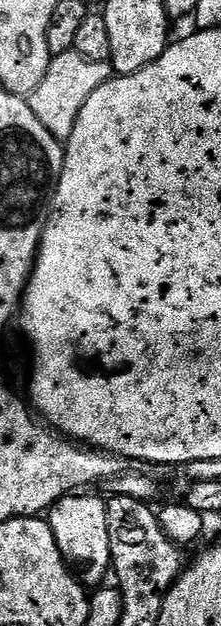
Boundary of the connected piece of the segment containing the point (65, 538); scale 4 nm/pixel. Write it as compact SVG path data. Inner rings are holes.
M89 493L66 495L48 511L47 522L56 537L57 547L71 573L83 585L94 588L101 585L111 571L111 537L108 535L107 501Z

